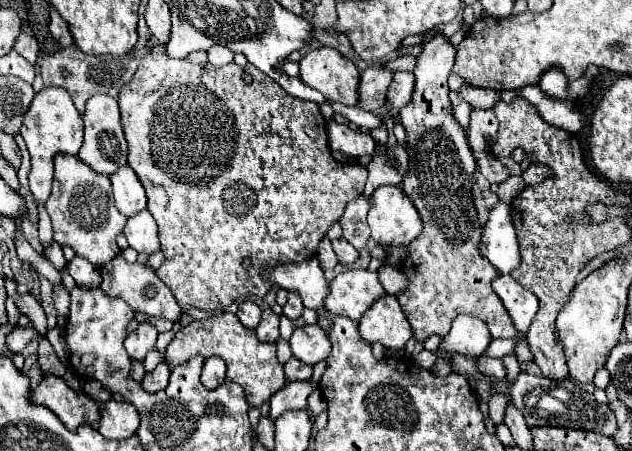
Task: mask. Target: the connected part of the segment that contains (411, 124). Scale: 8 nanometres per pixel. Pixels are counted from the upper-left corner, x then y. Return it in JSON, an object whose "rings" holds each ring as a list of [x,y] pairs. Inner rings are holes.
{"rings":[[[441,32],[435,34],[433,38],[429,38],[423,44],[423,52],[417,56],[417,64],[413,70],[415,90],[413,90],[411,102],[407,106],[403,106],[399,112],[401,124],[407,132],[407,154],[409,154],[409,168],[403,178],[403,190],[411,198],[415,208],[419,210],[421,220],[423,220],[423,230],[409,244],[409,258],[403,260],[399,266],[407,274],[409,286],[403,294],[397,296],[397,300],[413,328],[413,336],[419,342],[427,340],[431,334],[439,334],[439,336],[449,334],[451,322],[459,314],[473,314],[473,316],[479,316],[481,320],[485,320],[493,338],[515,338],[517,330],[515,330],[505,306],[501,304],[501,300],[497,298],[497,294],[491,288],[491,282],[493,282],[493,278],[497,278],[499,272],[493,268],[493,264],[489,264],[489,260],[485,260],[481,256],[481,250],[479,250],[479,238],[481,238],[483,226],[477,222],[477,210],[475,210],[473,198],[471,198],[471,186],[475,182],[473,172],[475,172],[477,164],[475,164],[475,158],[469,148],[469,140],[467,140],[465,132],[459,128],[457,120],[449,112],[451,102],[449,102],[447,76],[449,76],[453,64],[455,64],[455,46],[449,42],[449,38]]]}

